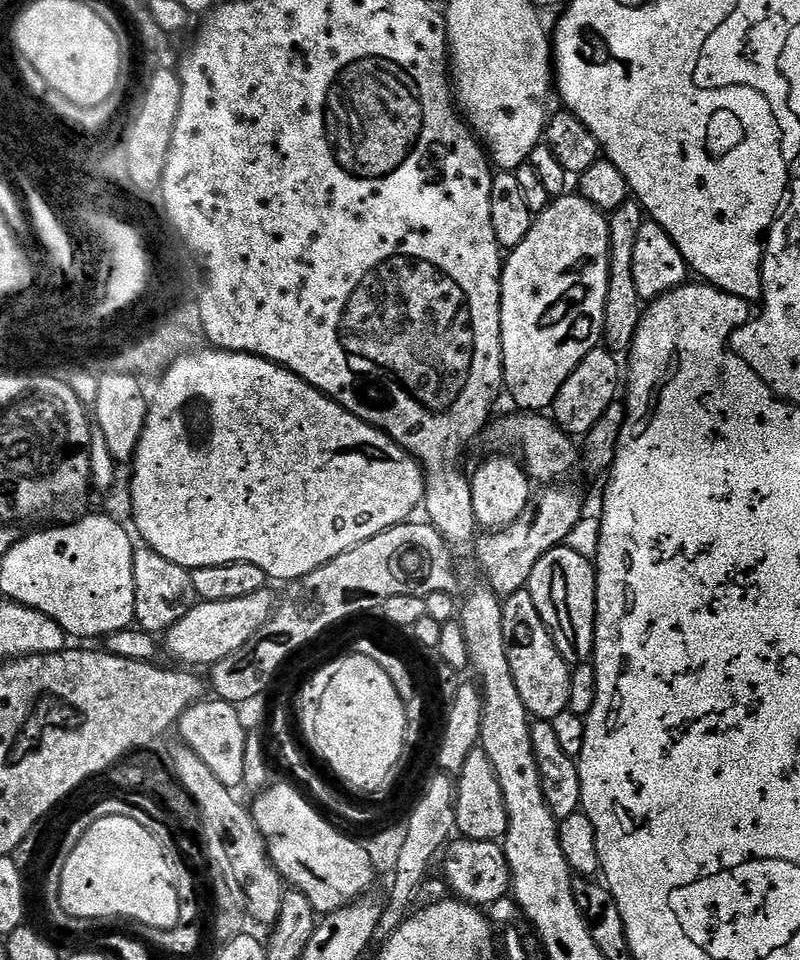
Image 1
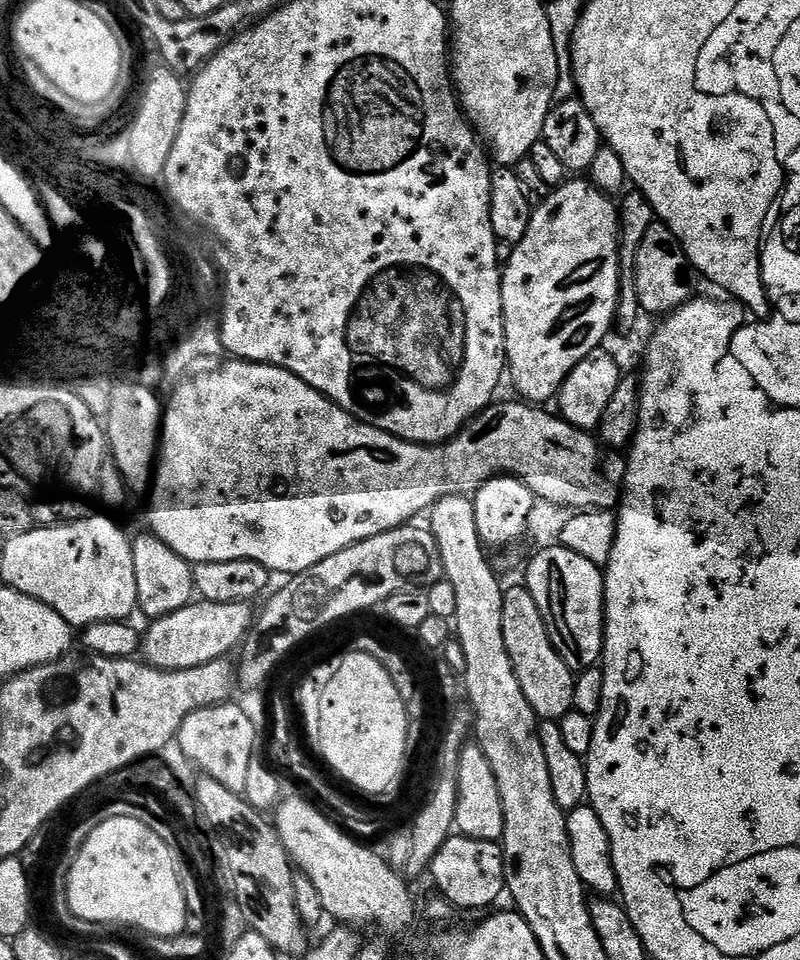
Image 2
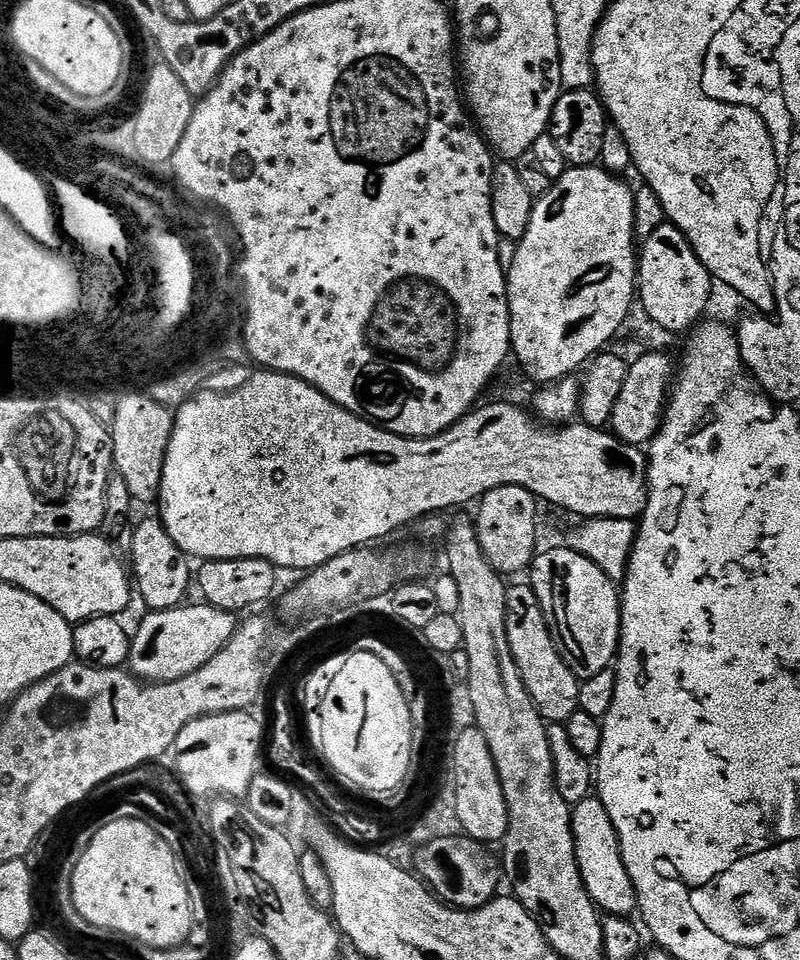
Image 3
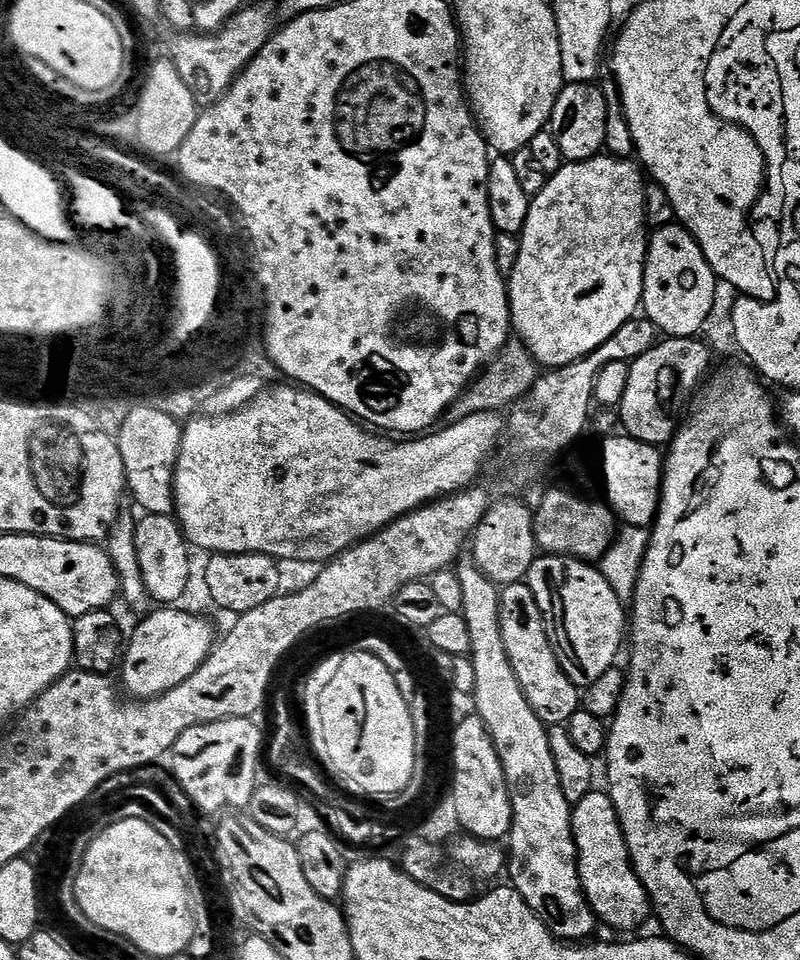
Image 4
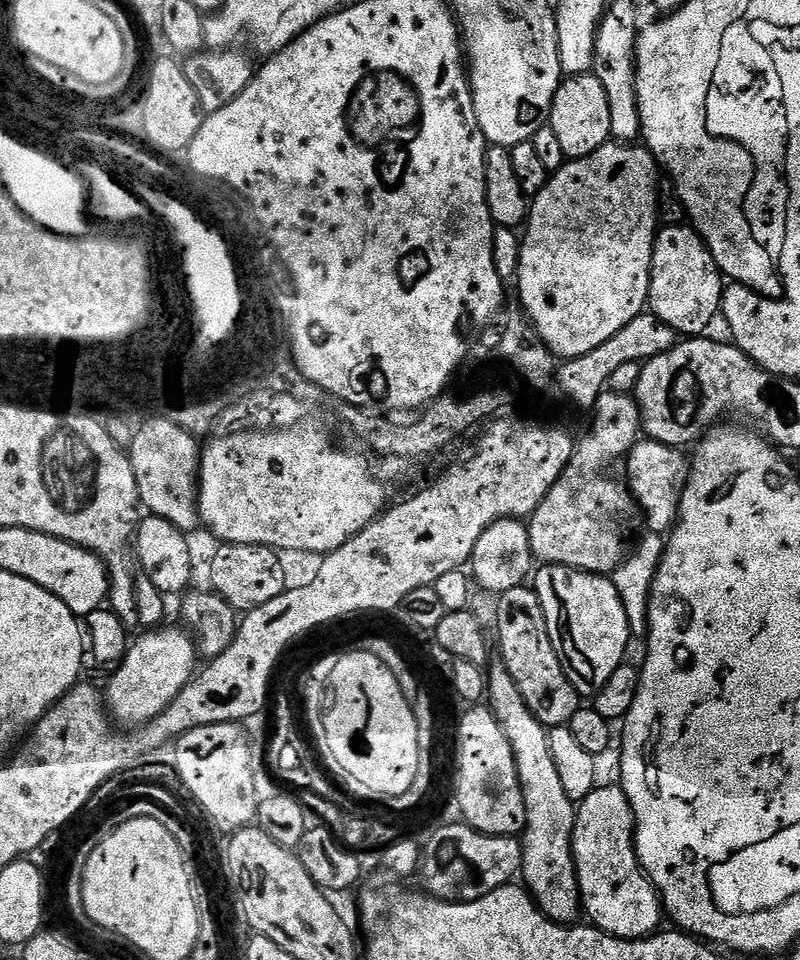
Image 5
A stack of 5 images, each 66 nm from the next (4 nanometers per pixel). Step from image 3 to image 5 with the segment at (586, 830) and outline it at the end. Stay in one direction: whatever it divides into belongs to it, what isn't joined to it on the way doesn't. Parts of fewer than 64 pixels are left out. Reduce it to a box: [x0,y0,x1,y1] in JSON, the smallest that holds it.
[572,783,662,940]

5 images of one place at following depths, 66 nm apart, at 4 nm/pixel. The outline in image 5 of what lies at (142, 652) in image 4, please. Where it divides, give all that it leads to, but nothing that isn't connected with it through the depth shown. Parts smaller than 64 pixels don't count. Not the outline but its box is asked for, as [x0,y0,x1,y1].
[106,626,198,730]

